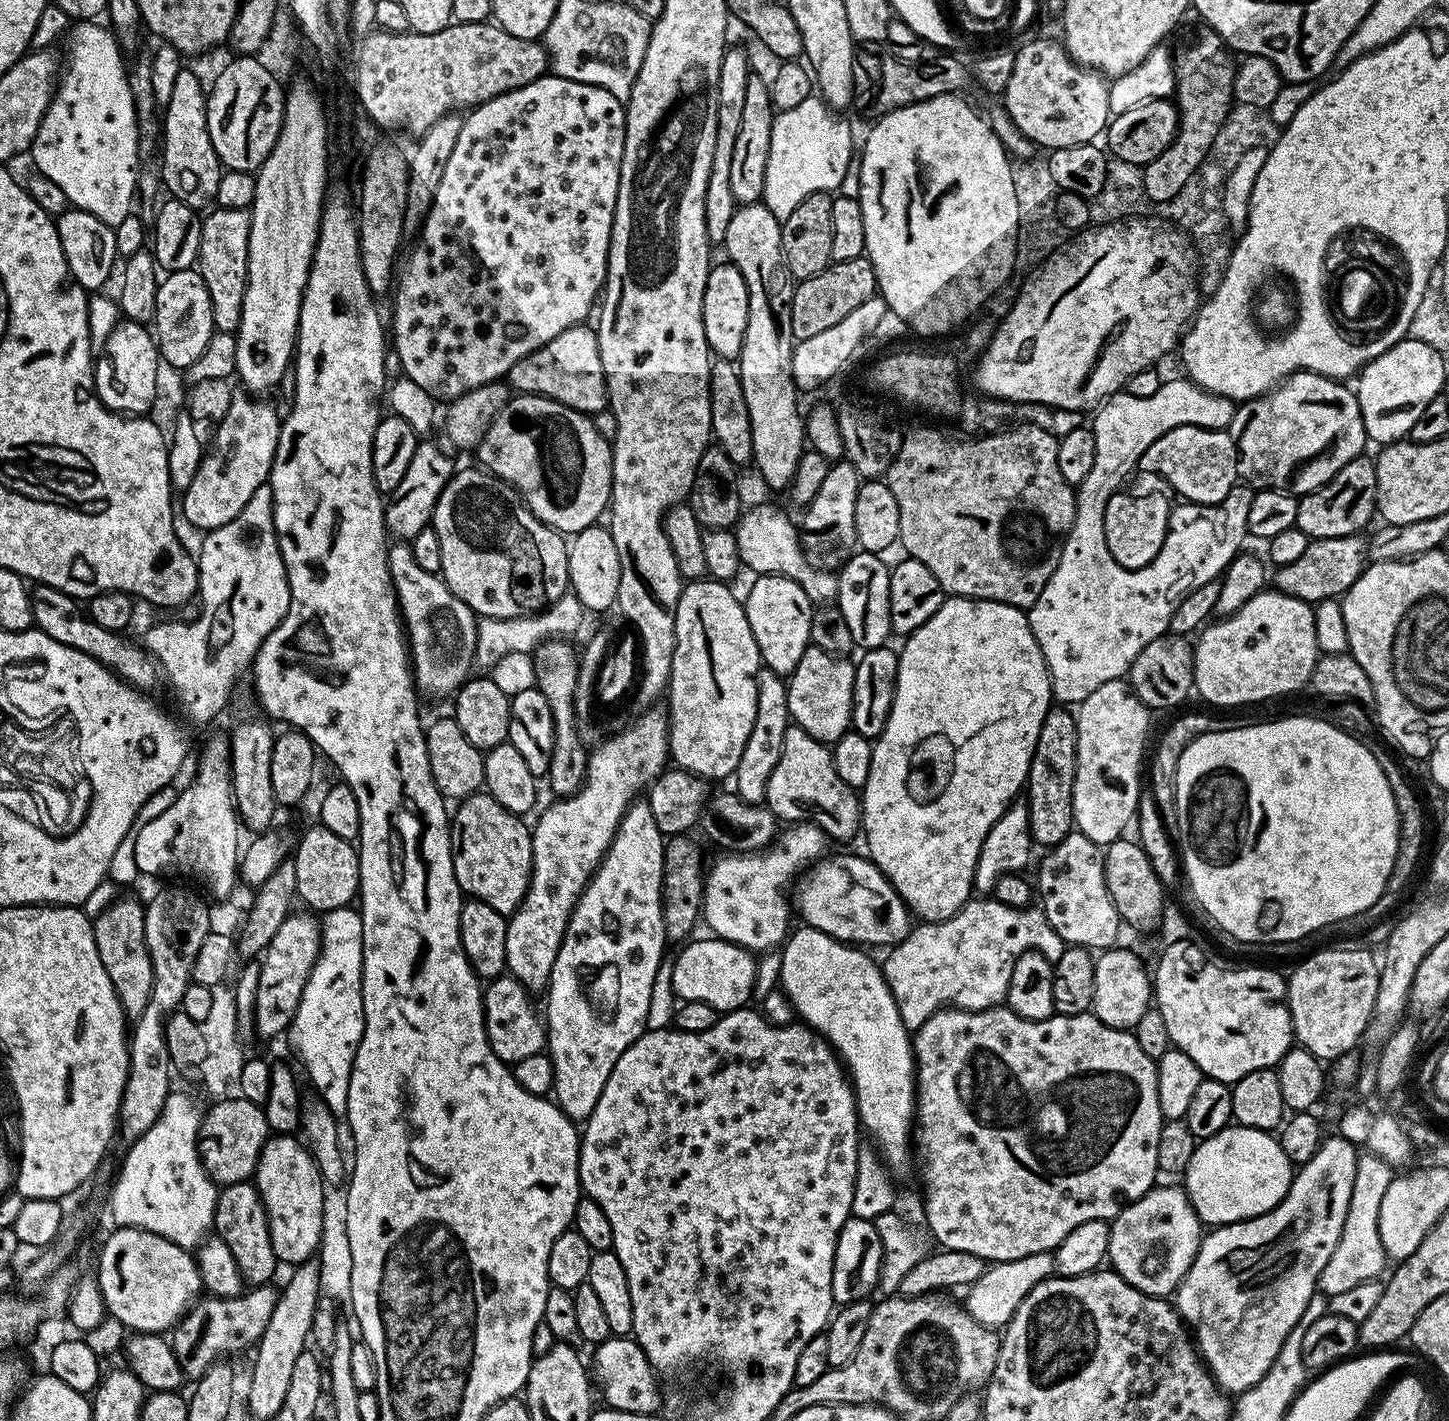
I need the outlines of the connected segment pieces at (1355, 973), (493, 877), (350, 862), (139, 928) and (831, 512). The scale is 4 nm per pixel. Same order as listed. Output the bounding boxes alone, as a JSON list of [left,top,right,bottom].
[[1287,946,1380,1062],[450,794,532,918],[290,822,360,914],[92,898,154,1022],[800,463,862,569]]

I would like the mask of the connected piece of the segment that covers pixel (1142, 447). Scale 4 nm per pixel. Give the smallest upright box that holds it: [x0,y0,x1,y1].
[1026,378,1254,706]

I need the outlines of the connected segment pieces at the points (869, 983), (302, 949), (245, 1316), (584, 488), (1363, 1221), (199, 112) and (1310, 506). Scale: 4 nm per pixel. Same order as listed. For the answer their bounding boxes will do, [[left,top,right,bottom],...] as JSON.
[[779,926,916,1174],[253,910,321,1036],[170,1283,278,1381],[474,394,612,534],[1317,1152,1394,1298],[158,70,222,210],[1296,454,1376,540]]

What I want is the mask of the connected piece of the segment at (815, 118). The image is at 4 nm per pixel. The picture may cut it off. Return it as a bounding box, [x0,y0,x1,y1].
[763,98,854,221]

